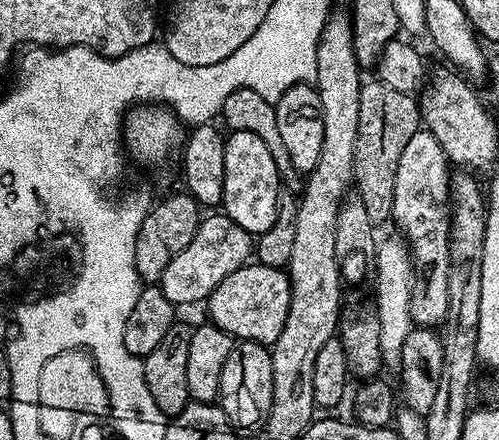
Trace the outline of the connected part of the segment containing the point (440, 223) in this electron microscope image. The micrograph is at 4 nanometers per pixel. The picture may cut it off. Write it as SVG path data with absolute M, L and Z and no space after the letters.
M426 128L409 136L409 144L405 144L401 151L401 160L397 160L390 221L395 222L397 229L407 233L406 241L414 261L427 266L423 274L423 286L416 285L411 295L411 320L416 327L442 327L447 316L449 222L445 215L449 210L449 189L453 184L453 176L447 172L447 165L449 159L443 145Z

